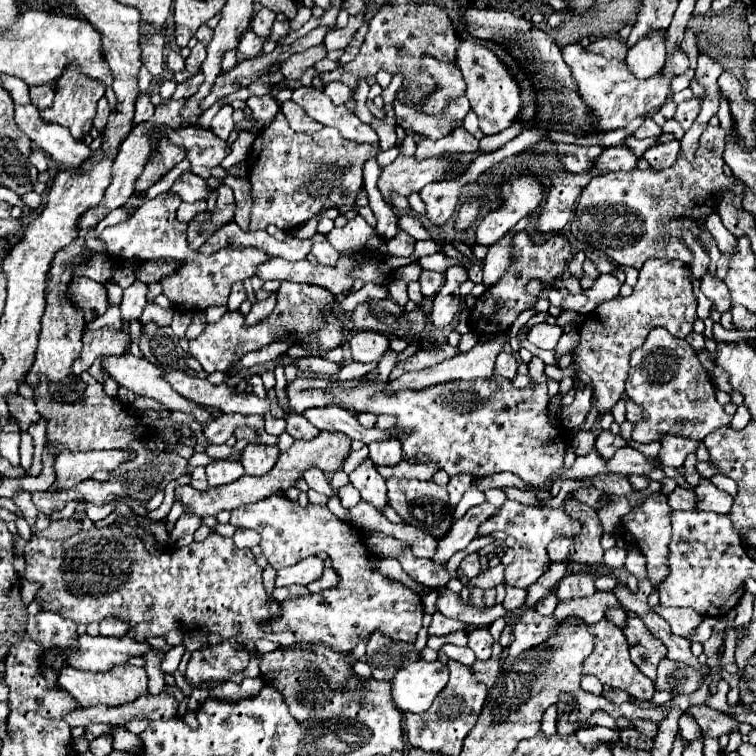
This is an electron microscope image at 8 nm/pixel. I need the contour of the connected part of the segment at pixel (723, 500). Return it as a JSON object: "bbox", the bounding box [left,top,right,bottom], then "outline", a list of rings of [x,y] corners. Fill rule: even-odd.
{"bbox":[695,480,733,514],"outline":[[[701,480],[699,486],[695,488],[699,504],[697,510],[711,510],[717,514],[729,514],[731,506],[733,506],[733,496],[719,490],[711,480]]]}

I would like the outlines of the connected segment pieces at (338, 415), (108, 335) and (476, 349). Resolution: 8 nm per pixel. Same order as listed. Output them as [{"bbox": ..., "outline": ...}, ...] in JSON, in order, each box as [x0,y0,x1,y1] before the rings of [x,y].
[{"bbox":[303,406,389,444],"outline":[[[325,406],[325,408],[309,408],[303,414],[313,426],[317,426],[319,430],[337,430],[347,434],[353,440],[363,440],[365,444],[371,444],[373,440],[383,440],[389,430],[367,430],[363,428],[357,418],[339,406]]]},{"bbox":[73,328,129,376],"outline":[[[99,328],[99,330],[85,330],[81,356],[73,364],[73,374],[79,376],[95,362],[97,356],[109,354],[123,354],[129,344],[129,334],[125,330],[115,328]]]},{"bbox":[387,334,509,392],"outline":[[[499,334],[499,338],[487,342],[487,344],[475,344],[469,352],[455,354],[453,358],[447,358],[445,362],[439,362],[437,366],[431,366],[429,370],[417,370],[417,372],[405,372],[401,378],[387,384],[389,392],[411,388],[421,390],[439,382],[447,380],[471,380],[471,378],[489,378],[495,370],[495,358],[503,350],[503,344],[509,342],[509,334]]]}]

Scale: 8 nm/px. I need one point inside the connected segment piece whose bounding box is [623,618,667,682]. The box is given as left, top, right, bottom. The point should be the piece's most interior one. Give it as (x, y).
(647, 651)

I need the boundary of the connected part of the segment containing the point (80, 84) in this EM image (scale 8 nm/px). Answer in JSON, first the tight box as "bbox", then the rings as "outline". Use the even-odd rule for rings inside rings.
{"bbox":[41,70,105,140],"outline":[[[73,70],[73,74],[61,78],[61,86],[55,90],[55,102],[41,110],[41,118],[69,128],[73,138],[81,140],[93,126],[95,106],[103,94],[105,86],[93,82],[93,78],[81,78],[81,74]]]}

